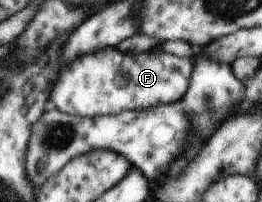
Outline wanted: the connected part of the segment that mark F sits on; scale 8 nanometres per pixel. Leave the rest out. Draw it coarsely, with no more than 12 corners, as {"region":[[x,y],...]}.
{"region":[[99,49],[63,65],[49,105],[94,117],[178,102],[190,61]]}

